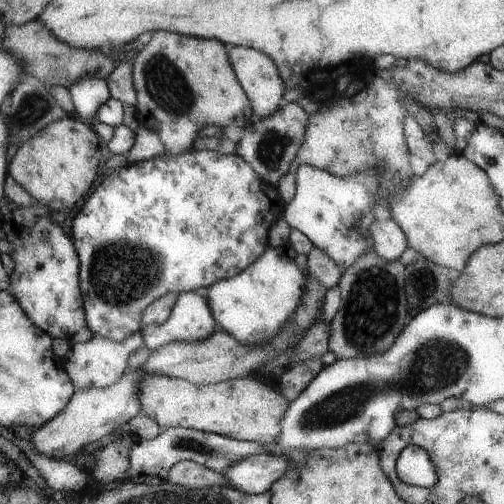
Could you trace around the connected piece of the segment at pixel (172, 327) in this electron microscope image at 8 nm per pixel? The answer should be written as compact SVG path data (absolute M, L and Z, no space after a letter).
M182 291L166 322L145 326L140 332L145 346L155 351L171 342L205 341L217 330L217 319L213 317L207 298L194 291Z

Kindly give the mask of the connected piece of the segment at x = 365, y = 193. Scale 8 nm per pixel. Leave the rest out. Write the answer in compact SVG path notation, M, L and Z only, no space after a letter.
M302 165L297 170L297 192L296 196L285 205L283 217L291 228L298 228L309 240L313 242L314 247L320 247L327 255L335 260L335 263L342 271L346 270L351 264L356 262L358 257L364 253L372 251L373 238L369 228L376 219L372 211L373 196L372 192L377 192L379 179L377 176L383 167L376 167L370 171L359 171L351 174L349 177L337 177L324 169L310 165Z

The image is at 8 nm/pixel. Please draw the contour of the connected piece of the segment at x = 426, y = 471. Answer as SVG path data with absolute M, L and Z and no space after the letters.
M408 444L395 464L398 477L409 485L428 488L437 482L437 474L424 448Z

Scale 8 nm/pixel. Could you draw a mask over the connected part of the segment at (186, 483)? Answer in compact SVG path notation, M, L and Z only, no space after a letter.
M180 461L169 470L168 482L180 485L184 490L209 486L227 486L224 475L192 461Z

